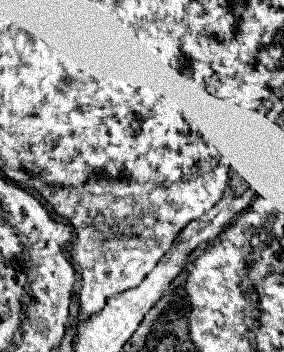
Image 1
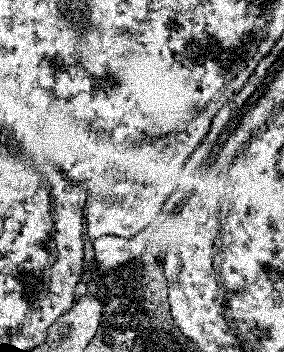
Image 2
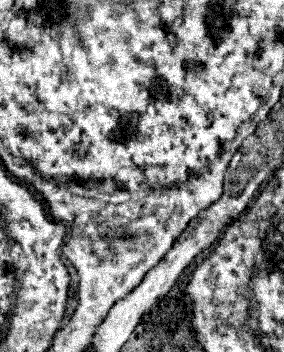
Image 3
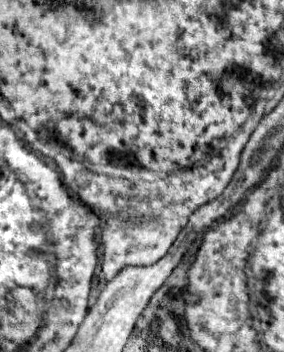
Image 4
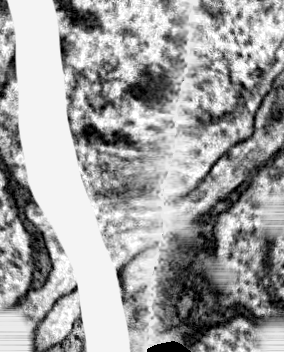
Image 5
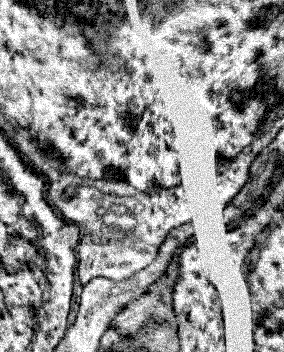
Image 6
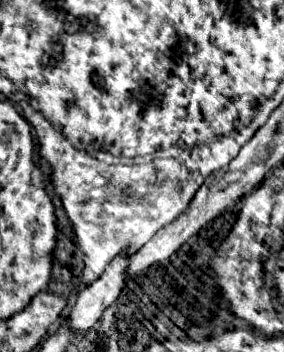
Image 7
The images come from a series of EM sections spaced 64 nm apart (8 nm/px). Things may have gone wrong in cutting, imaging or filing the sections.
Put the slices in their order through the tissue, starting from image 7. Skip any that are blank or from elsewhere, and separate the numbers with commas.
7, 5, 3, 1, 4, 6, 2

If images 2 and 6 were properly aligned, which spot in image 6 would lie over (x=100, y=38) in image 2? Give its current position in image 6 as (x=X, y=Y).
(x=126, y=82)

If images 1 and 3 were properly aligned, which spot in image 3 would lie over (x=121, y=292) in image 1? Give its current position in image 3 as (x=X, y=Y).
(x=122, y=291)

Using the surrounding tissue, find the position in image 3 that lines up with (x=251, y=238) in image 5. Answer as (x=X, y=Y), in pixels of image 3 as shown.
(x=241, y=292)

